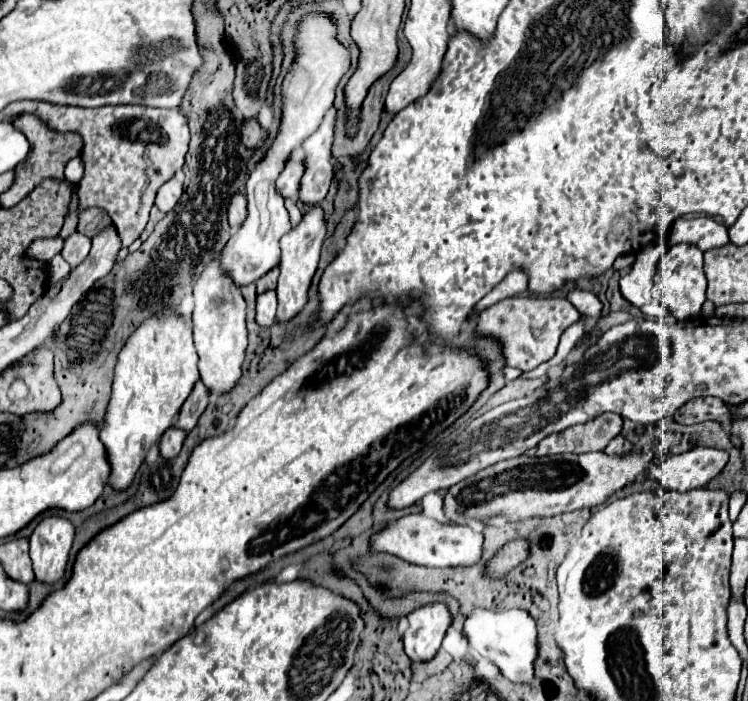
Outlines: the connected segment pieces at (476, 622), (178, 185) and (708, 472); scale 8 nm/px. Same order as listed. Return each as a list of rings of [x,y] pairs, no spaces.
[[[474,610],[464,624],[464,634],[470,642],[470,650],[484,658],[496,662],[502,674],[518,684],[530,684],[536,674],[536,656],[538,656],[538,628],[534,618],[524,610]]]
[[[176,172],[176,176],[172,176],[172,180],[168,180],[166,184],[162,184],[158,188],[158,194],[156,194],[156,206],[160,212],[168,212],[176,206],[180,194],[182,194],[182,178],[184,174],[182,172]]]
[[[696,446],[654,466],[650,478],[654,478],[664,490],[686,492],[706,486],[716,474],[720,474],[726,462],[728,454],[724,450]]]

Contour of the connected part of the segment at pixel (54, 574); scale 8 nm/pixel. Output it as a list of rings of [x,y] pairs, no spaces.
[[[44,516],[30,536],[30,558],[38,580],[48,584],[62,578],[74,540],[74,524],[64,516]]]

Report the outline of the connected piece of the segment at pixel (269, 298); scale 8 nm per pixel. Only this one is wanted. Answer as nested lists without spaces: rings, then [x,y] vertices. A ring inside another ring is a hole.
[[[276,290],[258,294],[256,304],[256,322],[260,326],[272,326],[276,320]]]

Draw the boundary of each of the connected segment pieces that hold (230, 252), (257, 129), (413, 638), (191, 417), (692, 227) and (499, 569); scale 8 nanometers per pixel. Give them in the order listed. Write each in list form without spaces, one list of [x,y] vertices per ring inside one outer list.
[[[308,12],[300,18],[294,36],[294,60],[282,82],[282,118],[278,134],[264,158],[256,164],[248,178],[248,216],[244,224],[224,246],[222,268],[232,272],[238,286],[246,286],[262,278],[268,270],[280,262],[280,238],[292,228],[284,198],[276,194],[276,176],[284,170],[284,164],[296,146],[316,132],[326,112],[332,108],[336,88],[342,76],[350,70],[350,50],[338,40],[338,24],[330,12]]]
[[[248,118],[242,122],[242,144],[246,148],[258,148],[264,138],[266,138],[266,132],[254,118]]]
[[[442,602],[424,604],[412,610],[408,614],[408,620],[410,626],[404,632],[404,650],[414,662],[430,660],[438,652],[446,630],[452,624],[452,614],[448,606]]]
[[[198,380],[194,384],[192,394],[186,398],[186,402],[180,408],[180,416],[178,416],[176,426],[184,428],[186,432],[190,432],[196,426],[196,422],[198,422],[200,414],[204,412],[204,408],[208,406],[210,396],[212,396],[212,392],[208,392],[208,388],[204,388],[204,382]]]
[[[680,218],[673,224],[668,236],[669,246],[678,242],[696,244],[700,250],[718,248],[728,242],[728,228],[724,224],[714,222],[712,218],[694,218],[694,220]]]
[[[514,540],[506,544],[500,554],[488,564],[490,576],[504,576],[508,570],[512,570],[516,564],[520,564],[528,556],[528,544],[524,540]]]

